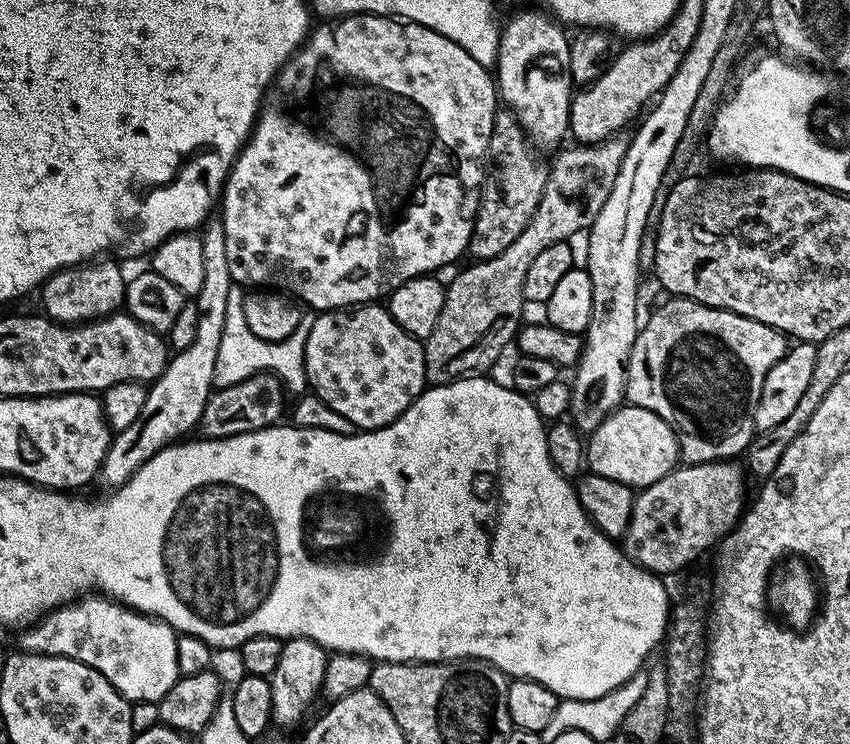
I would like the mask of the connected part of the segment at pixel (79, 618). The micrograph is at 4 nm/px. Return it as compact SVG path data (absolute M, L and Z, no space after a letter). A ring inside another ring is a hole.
M85 594L81 596L80 599L73 600L70 604L62 605L61 608L53 608L52 611L47 613L43 618L35 621L31 626L25 627L23 631L19 633L19 647L25 652L50 654L51 656L74 658L78 662L86 662L86 666L94 666L94 670L98 670L98 674L102 674L102 678L106 678L106 682L110 682L110 686L114 686L114 690L118 690L118 694L125 696L129 702L141 700L144 704L155 705L166 694L166 690L170 690L170 686L174 686L174 682L181 677L180 671L178 670L177 635L176 629L170 627L164 620L157 620L155 616L146 616L142 612L135 612L133 608L127 608L125 604L120 604L117 600L111 599L103 594Z

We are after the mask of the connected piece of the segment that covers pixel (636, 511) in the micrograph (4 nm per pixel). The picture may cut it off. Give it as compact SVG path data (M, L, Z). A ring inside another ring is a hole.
M732 460L684 464L643 489L636 496L632 517L624 531L623 551L647 572L663 574L687 569L740 523L746 508L746 472L741 465L740 468Z

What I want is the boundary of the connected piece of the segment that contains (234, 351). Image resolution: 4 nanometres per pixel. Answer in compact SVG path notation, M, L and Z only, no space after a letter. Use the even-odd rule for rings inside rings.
M239 287L230 290L230 302L226 302L226 326L222 334L222 346L218 346L218 362L214 362L214 385L216 388L234 386L259 372L270 372L277 376L289 393L300 394L308 388L304 375L304 347L306 335L295 334L280 343L263 341L250 332L243 312L245 293Z

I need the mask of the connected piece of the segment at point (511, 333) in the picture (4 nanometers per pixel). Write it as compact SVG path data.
M614 134L610 139L603 140L600 144L576 144L572 148L565 147L563 150L555 153L556 161L551 161L548 170L548 181L546 182L546 190L542 194L542 198L538 202L538 210L534 210L534 218L530 218L530 222L526 226L526 230L522 230L522 234L518 234L518 238L511 246L506 246L506 250L502 250L502 254L498 254L489 260L477 260L469 263L469 268L464 268L452 281L447 281L444 289L444 305L442 306L442 314L438 314L438 322L434 322L434 330L428 336L427 340L423 341L424 357L426 358L426 378L428 384L435 386L438 384L449 384L455 380L464 380L467 376L479 376L487 373L488 367L499 358L504 352L504 347L511 345L515 341L516 333L522 327L522 319L520 315L526 309L526 301L522 294L522 282L526 282L526 273L530 271L530 266L534 262L534 258L538 258L538 254L542 254L542 250L546 250L546 246L554 246L554 242L562 242L563 240L571 241L572 236L583 233L585 230L592 227L594 218L598 218L598 210L602 210L602 206L606 202L606 198L610 198L610 190L614 190L614 178L618 178L618 166L622 166L622 158L626 158L626 150L628 149L629 137L624 134Z

